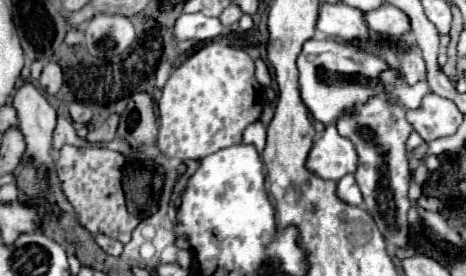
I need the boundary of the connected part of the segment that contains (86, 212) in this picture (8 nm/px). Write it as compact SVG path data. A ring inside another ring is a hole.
M65 145L61 149L57 161L57 177L61 181L67 201L77 211L81 225L91 233L103 233L121 241L123 245L131 241L131 233L139 225L137 217L127 213L125 195L121 193L121 165L125 161L125 155L105 147L79 149L71 145Z

